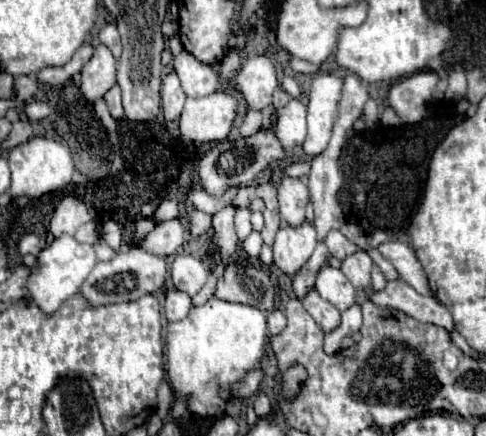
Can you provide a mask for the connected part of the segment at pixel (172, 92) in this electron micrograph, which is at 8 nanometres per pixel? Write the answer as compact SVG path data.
M168 73L162 81L162 111L164 111L164 121L172 123L178 119L178 115L182 113L184 107L184 91L180 87L180 81L176 77L176 73Z

